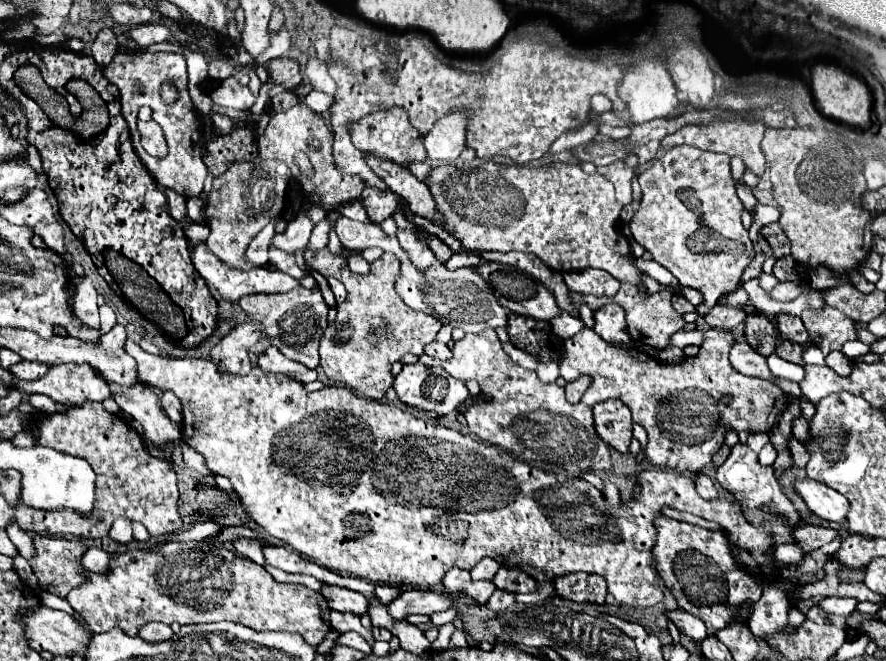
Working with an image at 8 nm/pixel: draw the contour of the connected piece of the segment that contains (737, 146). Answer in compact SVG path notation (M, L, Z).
M731 119L731 121L713 121L709 125L689 125L679 129L677 133L665 137L661 141L663 149L671 149L675 145L689 145L703 149L703 151L713 151L713 153L727 153L729 157L741 157L745 167L749 171L753 171L755 175L763 175L763 171L767 169L767 161L765 155L761 151L761 139L763 139L763 123L757 121L745 121L745 119Z

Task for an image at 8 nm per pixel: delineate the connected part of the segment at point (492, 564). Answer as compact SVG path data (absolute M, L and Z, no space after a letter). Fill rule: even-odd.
M489 557L483 558L471 571L474 580L492 580L501 565Z

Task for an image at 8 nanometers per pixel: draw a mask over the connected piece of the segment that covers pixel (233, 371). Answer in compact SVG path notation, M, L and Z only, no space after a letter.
M253 321L235 325L229 335L225 335L213 349L211 361L221 373L229 375L247 375L249 373L249 349L259 341L261 325Z

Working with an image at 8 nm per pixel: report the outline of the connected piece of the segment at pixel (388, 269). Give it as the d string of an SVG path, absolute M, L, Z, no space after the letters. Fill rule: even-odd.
M329 249L307 251L303 257L307 267L321 273L323 277L339 279L347 287L347 301L337 307L337 319L325 329L319 345L321 367L325 375L333 383L347 385L367 399L383 399L383 395L393 383L391 365L405 353L423 355L425 345L435 341L435 335L441 329L441 321L427 313L413 311L397 295L395 281L401 275L401 269L399 259L393 253L383 253L379 261L373 261L369 275L353 273L349 265L343 263L341 257L335 257ZM373 329L379 329L387 337L381 347L371 345L365 339L367 333Z

